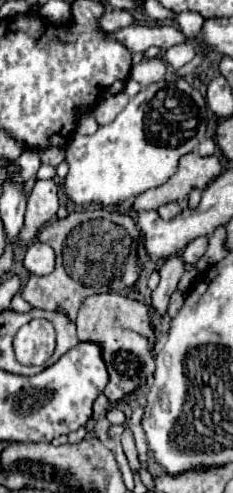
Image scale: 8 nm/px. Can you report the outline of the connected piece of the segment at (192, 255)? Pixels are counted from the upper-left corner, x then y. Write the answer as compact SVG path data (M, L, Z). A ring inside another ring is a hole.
M197 237L185 247L183 261L185 263L197 263L205 255L205 251L207 251L207 237Z

